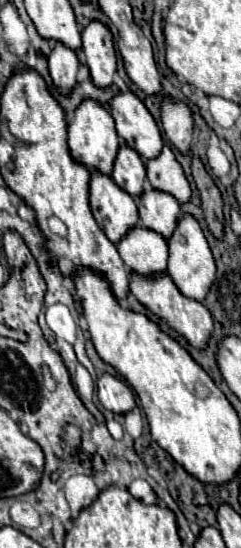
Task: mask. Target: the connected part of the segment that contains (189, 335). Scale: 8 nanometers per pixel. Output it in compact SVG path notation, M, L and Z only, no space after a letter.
M131 271L129 289L145 307L149 307L153 313L157 313L163 321L167 321L167 325L173 327L175 331L179 331L193 347L205 347L207 337L211 335L211 329L213 329L213 317L201 301L181 295L181 291L177 289L177 285L169 277L169 273L137 275L135 271Z

